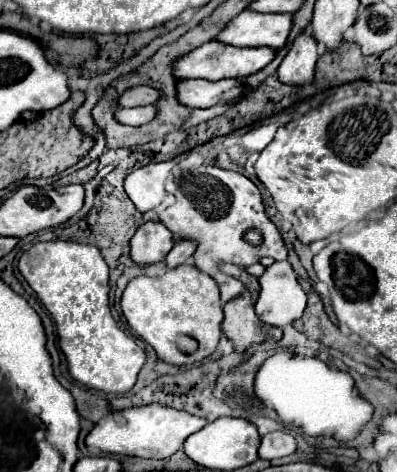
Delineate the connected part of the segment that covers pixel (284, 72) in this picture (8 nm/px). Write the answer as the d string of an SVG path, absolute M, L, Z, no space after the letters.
M302 32L294 38L286 58L278 66L278 78L284 84L308 84L314 78L314 66L318 60L316 40Z

